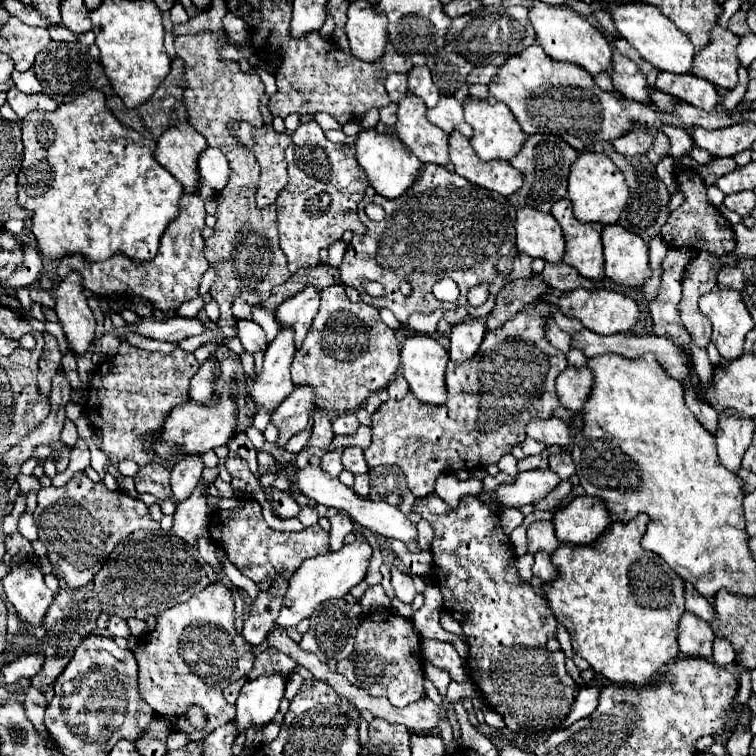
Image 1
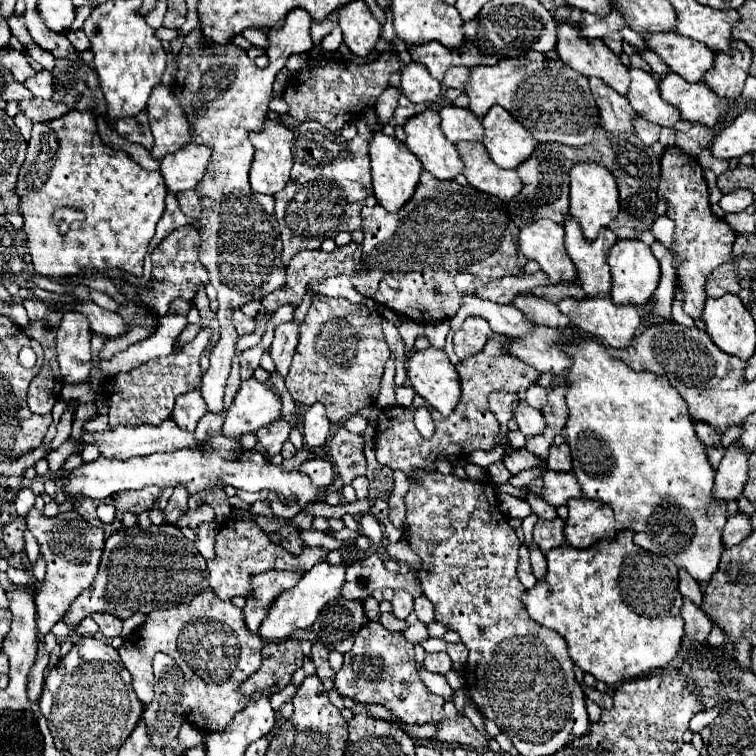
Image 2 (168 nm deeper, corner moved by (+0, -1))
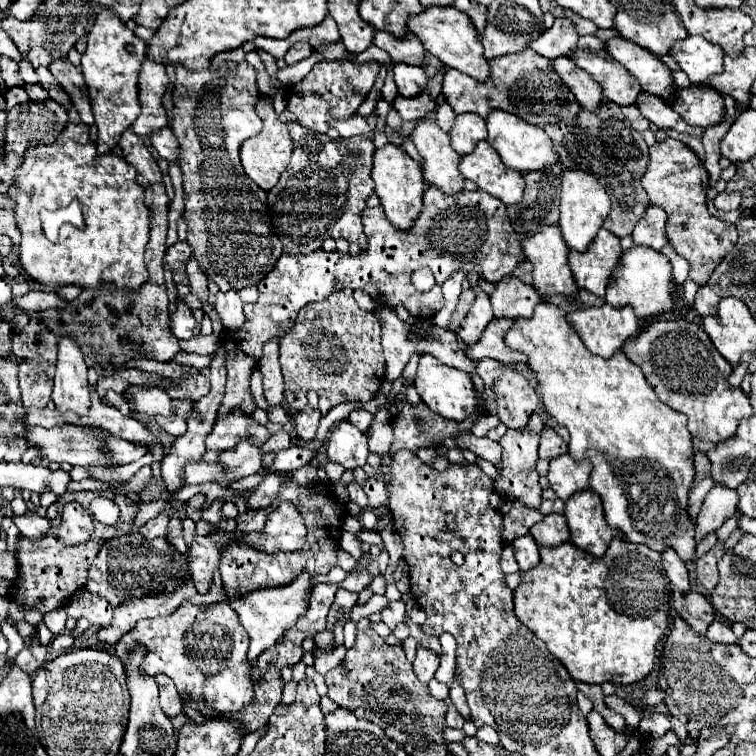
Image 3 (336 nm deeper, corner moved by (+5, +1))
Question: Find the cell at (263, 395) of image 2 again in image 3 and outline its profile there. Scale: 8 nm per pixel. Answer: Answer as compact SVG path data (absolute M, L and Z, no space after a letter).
M234 411L228 417L216 421L212 433L206 437L206 449L228 451L234 449L240 441L250 441L256 447L260 447L266 443L266 439L268 439L266 427L258 425L252 417Z

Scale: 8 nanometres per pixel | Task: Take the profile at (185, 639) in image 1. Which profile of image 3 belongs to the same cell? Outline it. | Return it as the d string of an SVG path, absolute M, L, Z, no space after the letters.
M182 603L174 615L144 619L136 623L130 635L124 635L116 645L116 655L126 659L126 647L130 643L146 643L148 655L142 669L146 675L164 673L178 687L180 695L194 695L194 699L206 699L218 713L240 711L250 705L252 683L250 683L250 661L246 659L248 639L242 627L238 627L238 615L234 615L228 603L210 607Z

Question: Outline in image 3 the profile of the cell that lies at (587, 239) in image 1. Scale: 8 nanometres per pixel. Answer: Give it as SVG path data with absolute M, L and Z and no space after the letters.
M600 229L588 251L570 253L570 269L580 289L604 297L608 279L622 255L620 239L608 229Z

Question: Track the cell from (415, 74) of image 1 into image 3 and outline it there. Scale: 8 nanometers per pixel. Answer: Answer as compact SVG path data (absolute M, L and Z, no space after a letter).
M394 65L394 83L398 87L398 93L404 97L416 97L424 91L426 87L426 73L422 71L422 67L414 67L414 65Z

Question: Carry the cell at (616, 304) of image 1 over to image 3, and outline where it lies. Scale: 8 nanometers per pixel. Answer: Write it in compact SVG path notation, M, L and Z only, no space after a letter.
M608 303L574 311L568 315L568 321L576 327L584 345L604 359L614 355L638 331L638 317L632 307L616 309Z

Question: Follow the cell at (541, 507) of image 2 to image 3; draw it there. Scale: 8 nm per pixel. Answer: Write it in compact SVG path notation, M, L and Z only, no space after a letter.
M512 503L510 511L504 515L504 529L502 541L510 545L516 537L522 537L530 531L532 525L542 521L542 513L530 507L522 507L522 503Z

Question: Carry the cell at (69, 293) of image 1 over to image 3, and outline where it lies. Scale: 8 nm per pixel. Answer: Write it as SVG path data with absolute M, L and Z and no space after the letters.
M60 337L54 391L52 391L52 401L60 413L74 411L80 417L88 415L90 389L86 375L88 375L88 367L74 339Z

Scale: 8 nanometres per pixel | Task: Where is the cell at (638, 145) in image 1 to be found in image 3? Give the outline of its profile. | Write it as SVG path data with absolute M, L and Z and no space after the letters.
M558 57L552 61L552 69L560 75L560 79L566 83L566 87L574 93L576 101L584 107L594 111L602 103L602 93L598 91L598 85L586 71L576 67L570 57Z

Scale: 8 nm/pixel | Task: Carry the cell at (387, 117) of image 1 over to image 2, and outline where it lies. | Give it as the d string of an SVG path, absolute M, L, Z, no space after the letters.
M405 95L399 99L399 107L395 109L395 113L393 113L393 119L395 119L395 123L397 125L401 125L407 117L411 117L411 115L415 115L415 113L421 113L421 109L425 109L425 107L431 107L429 103L423 103L423 105L417 105L417 103L411 103Z

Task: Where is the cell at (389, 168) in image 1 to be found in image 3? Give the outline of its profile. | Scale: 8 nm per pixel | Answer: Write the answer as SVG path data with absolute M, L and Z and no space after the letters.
M392 143L384 145L382 149L374 151L374 167L372 167L372 179L376 185L376 195L382 201L382 207L386 211L386 217L394 227L400 231L408 231L418 213L422 211L422 195L424 195L424 179L422 179L422 169L418 161L414 161L402 147L396 147Z

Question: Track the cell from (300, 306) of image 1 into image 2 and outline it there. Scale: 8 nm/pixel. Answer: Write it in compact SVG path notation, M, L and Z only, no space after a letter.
M289 321L281 323L275 327L275 339L271 345L271 357L275 361L275 369L285 377L291 365L291 359L295 355L297 343L299 343L299 321Z

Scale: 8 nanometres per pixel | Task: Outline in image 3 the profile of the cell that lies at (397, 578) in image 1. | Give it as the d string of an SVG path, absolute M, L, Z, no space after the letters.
M392 601L380 615L382 615L382 623L386 623L394 631L394 627L404 621L406 605L402 601Z

